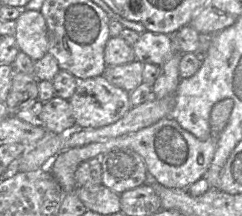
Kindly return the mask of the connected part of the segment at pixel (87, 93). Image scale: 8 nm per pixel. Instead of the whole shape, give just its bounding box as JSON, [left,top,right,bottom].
[69,76,131,128]

